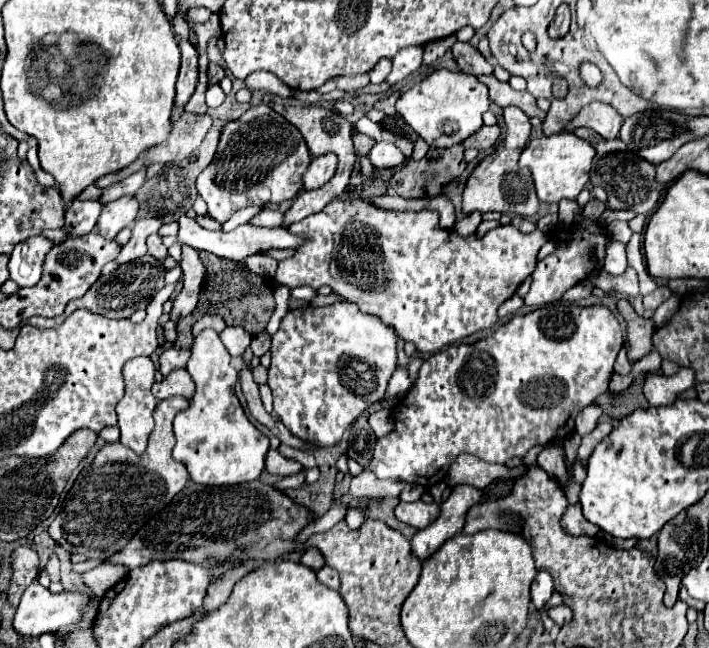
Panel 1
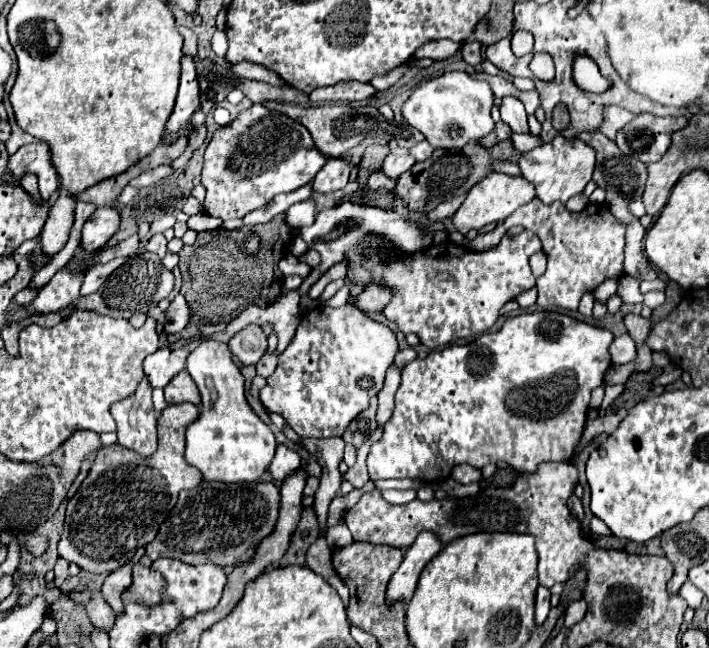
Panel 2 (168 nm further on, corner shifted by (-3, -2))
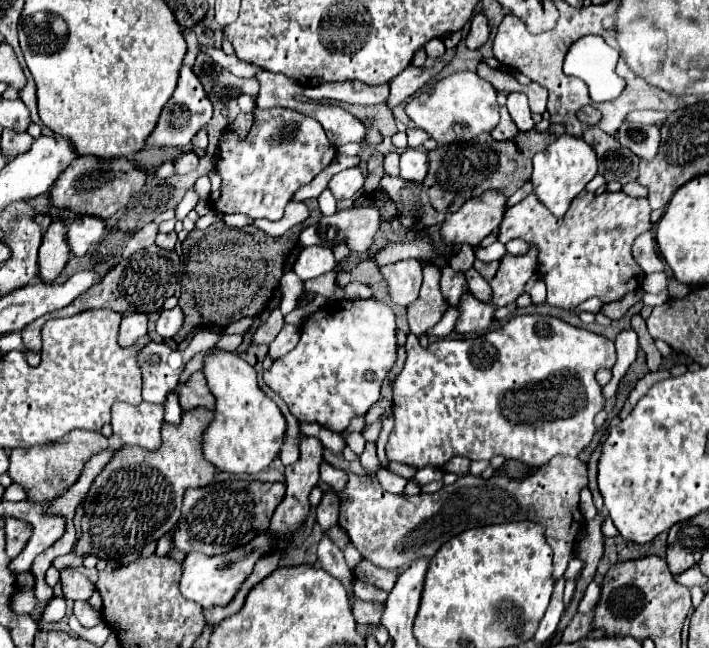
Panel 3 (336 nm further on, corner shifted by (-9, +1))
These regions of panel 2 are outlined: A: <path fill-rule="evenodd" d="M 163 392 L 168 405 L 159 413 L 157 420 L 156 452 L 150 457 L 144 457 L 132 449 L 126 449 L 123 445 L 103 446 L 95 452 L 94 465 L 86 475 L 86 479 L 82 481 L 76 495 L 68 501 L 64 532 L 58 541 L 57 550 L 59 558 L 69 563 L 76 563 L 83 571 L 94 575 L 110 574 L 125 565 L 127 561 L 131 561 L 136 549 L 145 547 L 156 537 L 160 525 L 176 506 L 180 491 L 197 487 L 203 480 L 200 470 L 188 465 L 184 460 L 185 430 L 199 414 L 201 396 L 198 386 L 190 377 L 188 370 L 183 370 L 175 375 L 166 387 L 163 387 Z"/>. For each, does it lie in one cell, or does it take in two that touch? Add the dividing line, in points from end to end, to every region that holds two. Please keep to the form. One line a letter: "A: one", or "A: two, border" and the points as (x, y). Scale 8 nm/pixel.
A: two, border (168, 404), (187, 401), (198, 406)

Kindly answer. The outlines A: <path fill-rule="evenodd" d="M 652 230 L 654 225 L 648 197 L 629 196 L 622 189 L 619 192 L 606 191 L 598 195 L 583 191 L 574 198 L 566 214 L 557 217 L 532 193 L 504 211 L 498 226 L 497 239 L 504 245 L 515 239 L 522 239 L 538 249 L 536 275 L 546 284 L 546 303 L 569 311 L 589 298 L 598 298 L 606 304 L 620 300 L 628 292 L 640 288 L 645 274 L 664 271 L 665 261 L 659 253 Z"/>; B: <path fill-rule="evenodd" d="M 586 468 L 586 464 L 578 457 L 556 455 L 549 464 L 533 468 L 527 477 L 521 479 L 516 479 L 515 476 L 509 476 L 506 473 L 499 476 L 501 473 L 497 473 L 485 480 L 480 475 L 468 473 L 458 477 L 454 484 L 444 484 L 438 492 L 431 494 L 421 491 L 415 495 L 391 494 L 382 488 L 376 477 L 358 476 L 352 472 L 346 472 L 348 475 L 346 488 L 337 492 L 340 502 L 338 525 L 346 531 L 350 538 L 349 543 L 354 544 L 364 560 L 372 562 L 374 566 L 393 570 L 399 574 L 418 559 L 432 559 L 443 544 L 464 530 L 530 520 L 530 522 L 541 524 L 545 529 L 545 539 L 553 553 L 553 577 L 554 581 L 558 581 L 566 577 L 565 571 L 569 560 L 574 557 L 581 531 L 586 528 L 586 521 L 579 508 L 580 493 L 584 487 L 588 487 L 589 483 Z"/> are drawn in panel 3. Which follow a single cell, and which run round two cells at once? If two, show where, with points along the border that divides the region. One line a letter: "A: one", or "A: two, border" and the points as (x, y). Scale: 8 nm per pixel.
A: two, border (651, 231), (643, 232), (632, 245), (633, 258), (645, 273)
B: one

